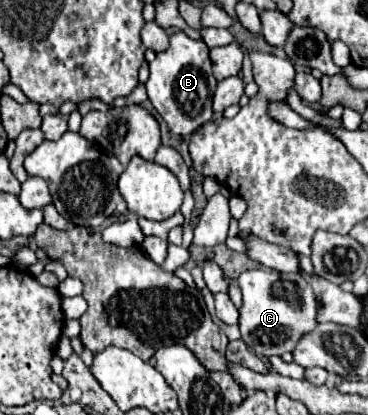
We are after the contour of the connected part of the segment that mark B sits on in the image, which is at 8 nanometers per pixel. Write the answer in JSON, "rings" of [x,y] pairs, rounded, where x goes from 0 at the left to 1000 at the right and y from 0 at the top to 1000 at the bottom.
{"rings":[[[476,77],[465,87],[465,111],[448,130],[427,130],[410,149],[410,183],[399,193],[399,227],[416,260],[443,280],[459,313],[486,328],[524,323],[541,304],[573,289],[579,265],[579,217],[590,212],[590,193],[579,188],[568,116],[552,96],[519,96],[514,87]]]}

